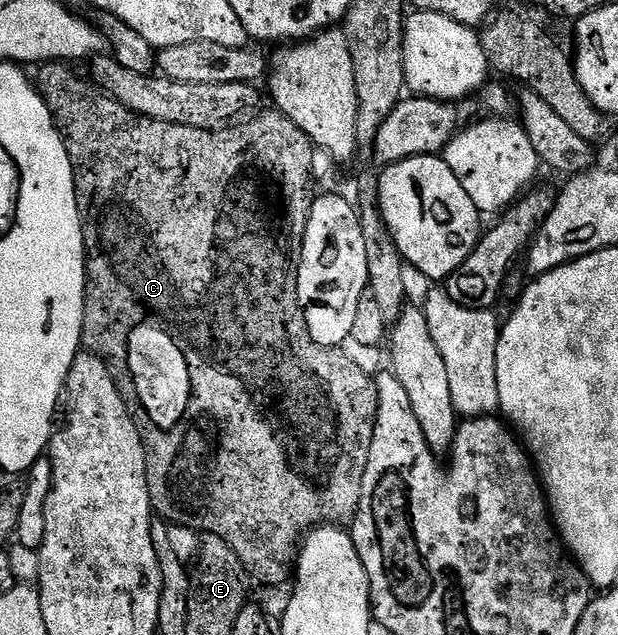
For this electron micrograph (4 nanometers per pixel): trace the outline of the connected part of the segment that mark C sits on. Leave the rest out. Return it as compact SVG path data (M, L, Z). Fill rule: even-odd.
M61 60L39 65L37 67L38 78L36 77L36 85L43 100L46 101L47 108L50 109L50 114L54 118L56 128L66 145L66 151L70 157L72 172L74 173L74 187L76 188L78 211L82 217L82 235L84 236L84 244L86 245L86 299L84 300L82 340L90 340L89 344L94 344L96 342L96 336L120 336L118 338L118 344L120 344L120 340L122 340L122 344L126 344L124 386L128 382L128 392L120 392L120 396L125 400L128 412L134 417L136 428L142 434L142 440L146 444L146 475L148 476L148 492L150 493L150 505L153 513L157 517L165 518L167 523L184 525L197 532L201 532L203 535L211 534L220 540L224 540L224 544L228 544L228 548L232 548L232 552L236 552L236 556L242 561L242 566L246 570L247 575L253 581L255 578L260 585L282 586L286 581L287 585L296 570L295 562L300 549L300 543L311 530L320 526L341 527L343 524L353 523L354 515L357 514L358 505L360 504L362 481L364 480L364 472L368 468L368 456L372 448L374 425L376 424L376 416L378 415L378 390L374 386L374 378L371 375L365 374L354 361L348 360L348 356L341 348L316 344L316 340L312 340L312 336L308 332L308 324L304 320L302 305L298 299L298 261L302 259L304 232L308 228L308 216L310 215L310 209L316 197L316 191L314 191L316 189L316 183L314 173L312 172L312 156L316 147L310 141L310 137L304 132L300 132L300 128L296 128L296 124L292 124L292 120L288 120L288 116L284 116L277 108L269 108L270 110L264 111L263 114L255 113L253 117L246 120L251 120L251 122L243 121L241 124L234 124L229 128L220 130L201 130L200 128L188 128L180 124L164 124L160 120L152 120L151 118L145 118L136 112L132 112L124 104L110 97L109 94L100 92L99 87L95 86L89 77L81 78L74 69L75 67L73 65ZM156 406L164 406L168 410L174 410L176 416L178 416L178 420L174 424L158 430L156 422L150 418L152 414L148 412L148 410L154 410Z

